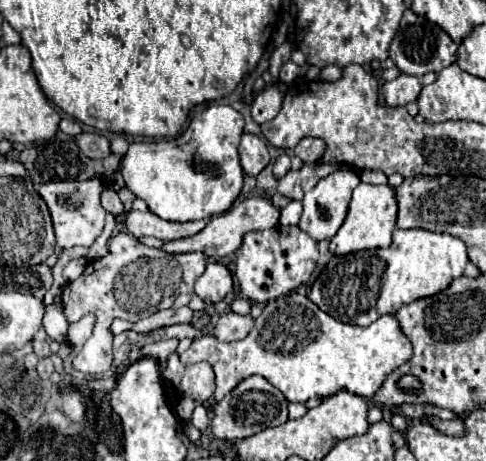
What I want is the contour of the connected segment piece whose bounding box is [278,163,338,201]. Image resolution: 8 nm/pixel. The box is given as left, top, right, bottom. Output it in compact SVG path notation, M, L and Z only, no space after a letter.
M324 163L324 165L304 165L298 171L288 171L280 181L278 181L278 191L286 199L300 201L306 191L310 191L318 179L334 173L338 169L338 163Z

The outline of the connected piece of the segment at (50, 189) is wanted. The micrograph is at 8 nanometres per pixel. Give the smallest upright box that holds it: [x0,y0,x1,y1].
[40,177,106,249]

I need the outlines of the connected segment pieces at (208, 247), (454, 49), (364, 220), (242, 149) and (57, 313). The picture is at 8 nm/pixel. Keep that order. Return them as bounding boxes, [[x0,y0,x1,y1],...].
[[162,197,280,257],[390,9,458,75],[330,183,396,255],[238,133,270,175],[44,303,68,343]]

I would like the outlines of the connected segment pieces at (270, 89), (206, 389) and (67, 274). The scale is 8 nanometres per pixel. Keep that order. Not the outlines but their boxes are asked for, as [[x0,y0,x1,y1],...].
[[252,84,284,125],[178,363,214,403],[64,257,88,281]]

